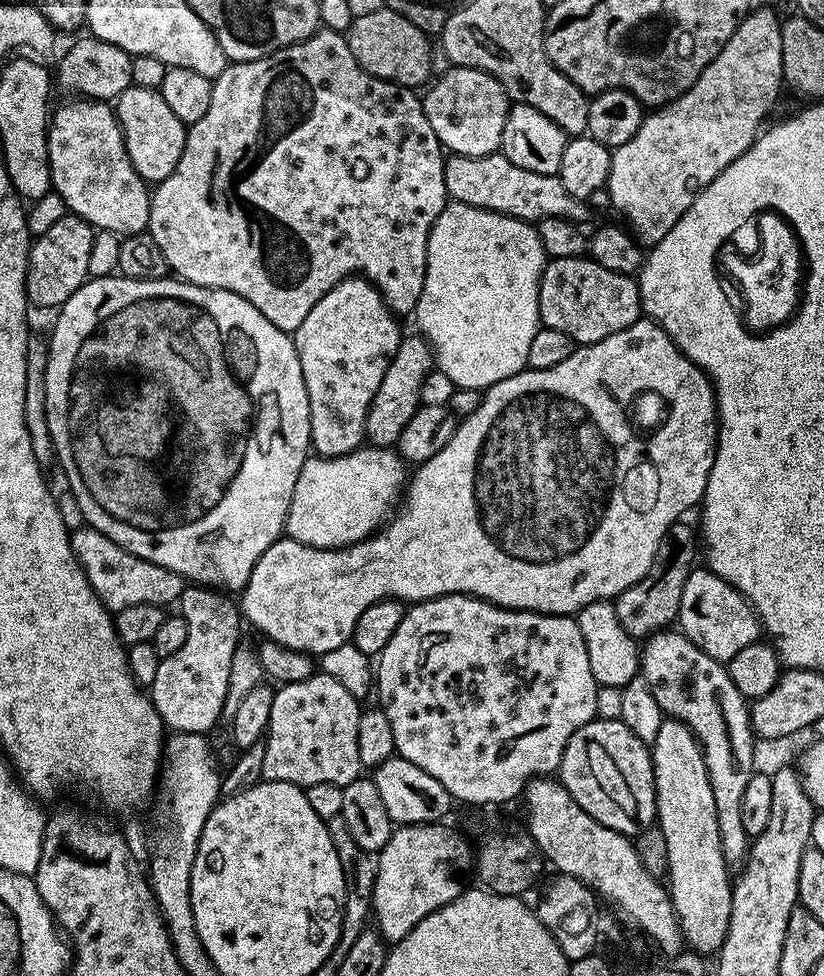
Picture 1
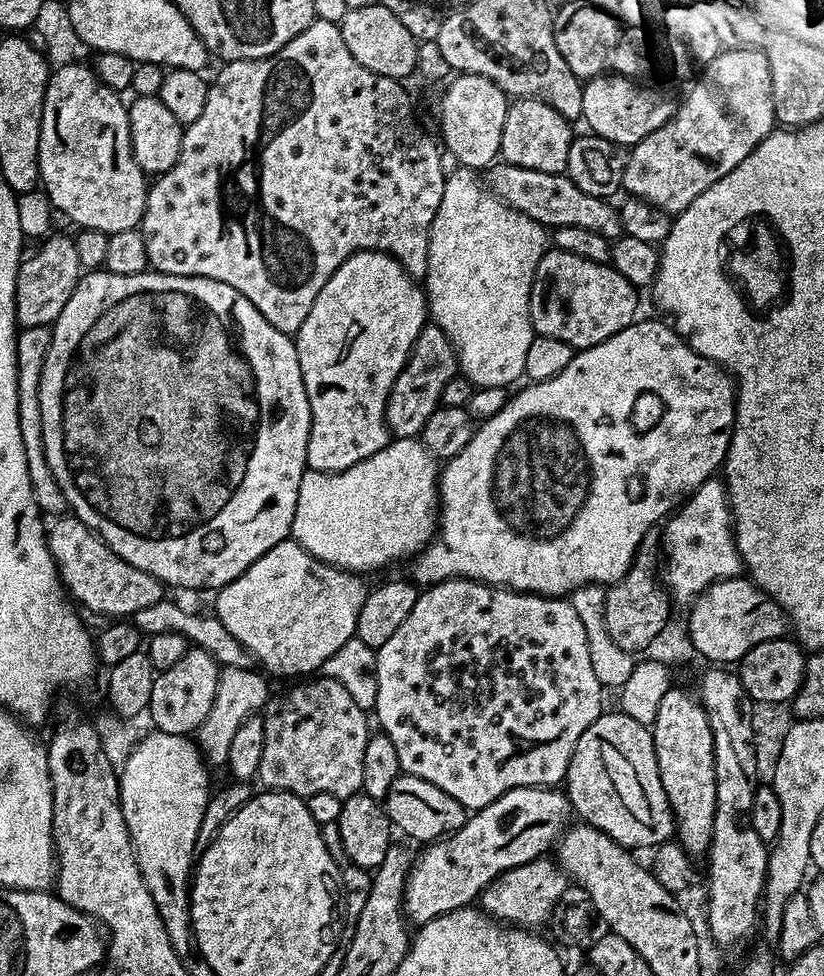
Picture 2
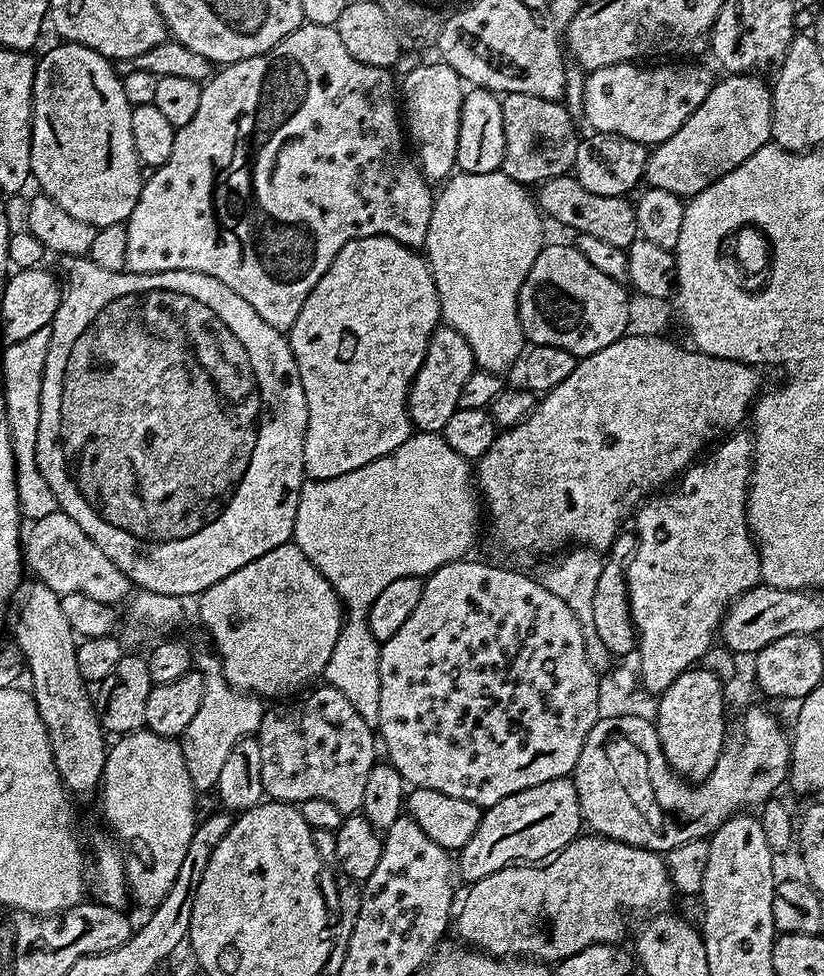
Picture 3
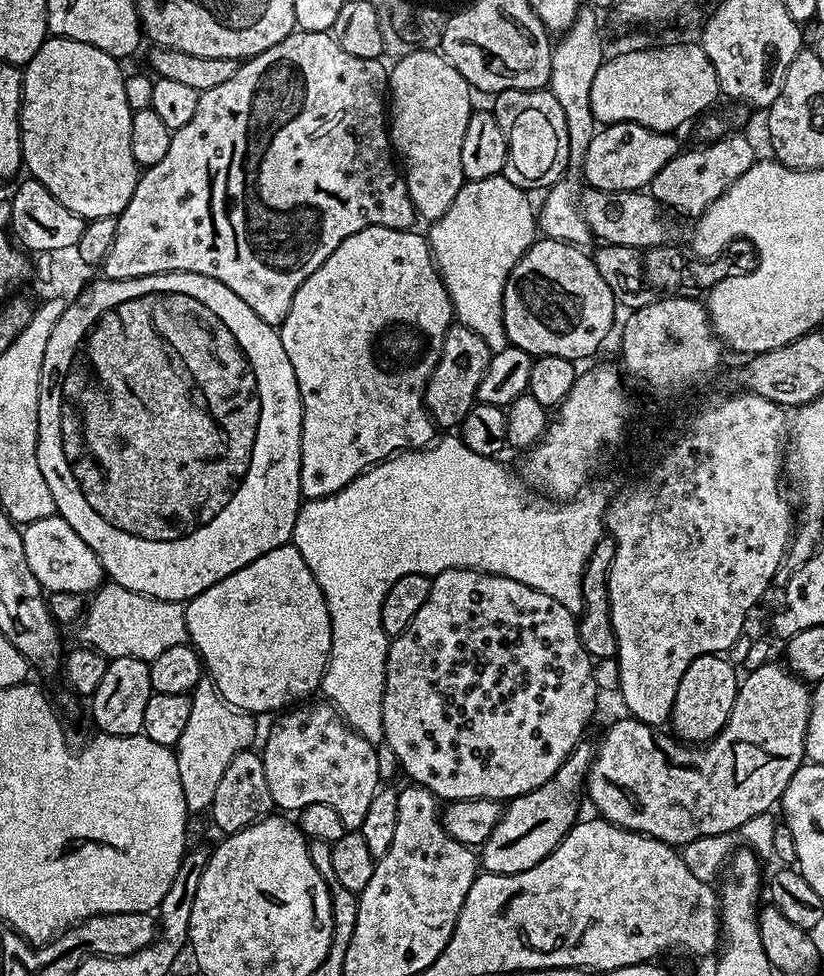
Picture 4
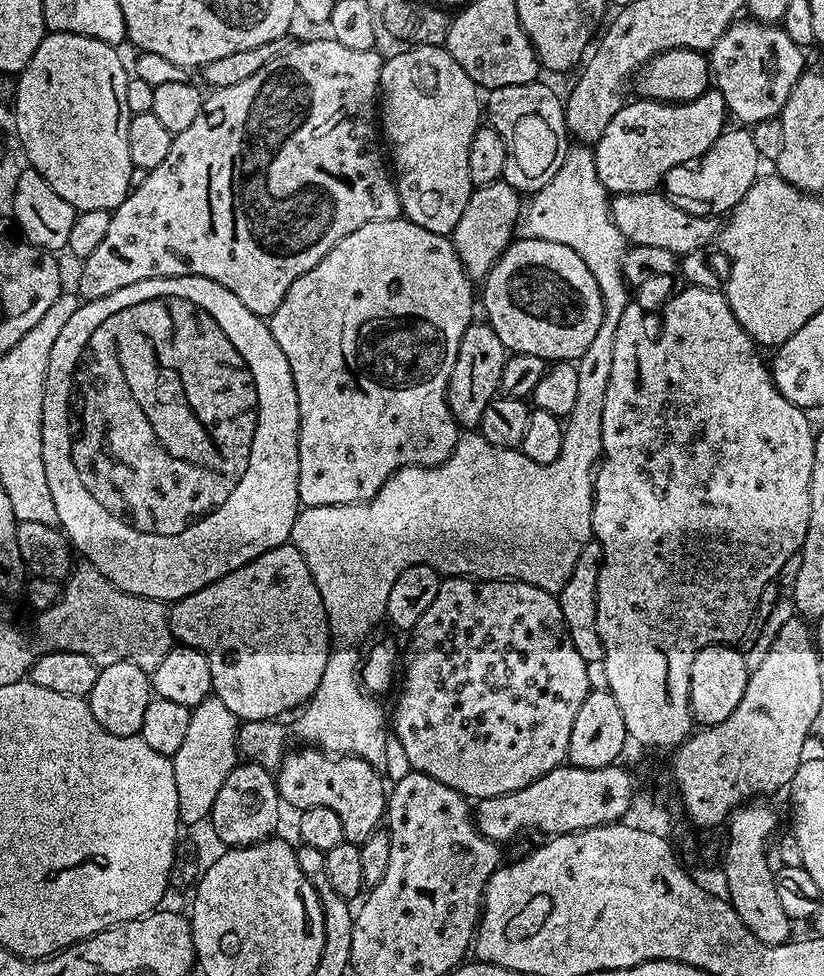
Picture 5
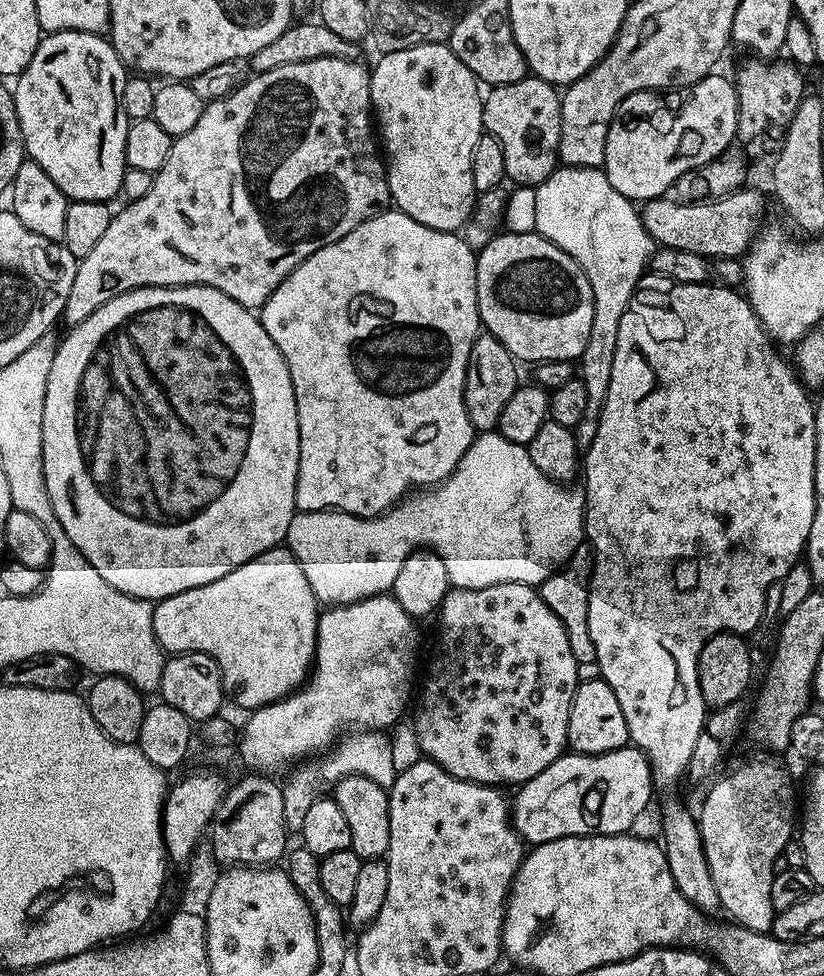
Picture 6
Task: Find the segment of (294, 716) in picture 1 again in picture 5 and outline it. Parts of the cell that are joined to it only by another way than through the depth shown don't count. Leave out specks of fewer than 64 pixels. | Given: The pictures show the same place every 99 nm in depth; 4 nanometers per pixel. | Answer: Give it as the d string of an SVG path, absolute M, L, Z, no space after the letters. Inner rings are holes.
M315 746L297 747L297 752L289 751L281 760L278 771L275 773L276 788L280 791L281 801L295 810L326 806L342 818L344 838L349 844L359 845L366 842L381 827L386 816L386 780L370 762L357 756L335 756Z

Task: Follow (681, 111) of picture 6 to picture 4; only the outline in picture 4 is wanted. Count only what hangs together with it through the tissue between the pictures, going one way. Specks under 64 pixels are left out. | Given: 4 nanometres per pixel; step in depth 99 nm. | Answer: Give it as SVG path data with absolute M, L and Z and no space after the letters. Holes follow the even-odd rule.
M634 122L601 127L593 136L585 154L582 176L588 188L607 192L635 192L649 187L651 180L676 154L682 145L671 132L655 132Z

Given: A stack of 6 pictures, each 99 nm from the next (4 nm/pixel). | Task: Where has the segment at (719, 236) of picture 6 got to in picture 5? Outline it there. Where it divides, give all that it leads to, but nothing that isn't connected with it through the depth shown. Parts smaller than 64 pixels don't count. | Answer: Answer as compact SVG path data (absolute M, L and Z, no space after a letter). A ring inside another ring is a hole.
M660 190L650 192L622 192L613 195L610 203L612 220L627 240L627 243L632 246L637 244L641 244L642 246L662 246L666 250L675 252L677 257L682 257L687 252L693 252L699 248L707 249L709 247L708 243L712 240L712 235L716 232L717 221L713 217L695 216L694 214L687 213L686 210L679 209Z

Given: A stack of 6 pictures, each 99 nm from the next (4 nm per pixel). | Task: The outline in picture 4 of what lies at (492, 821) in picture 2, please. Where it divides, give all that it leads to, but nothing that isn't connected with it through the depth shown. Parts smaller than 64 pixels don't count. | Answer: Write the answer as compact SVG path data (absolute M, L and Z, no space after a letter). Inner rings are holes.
M581 742L568 755L568 760L556 772L556 775L542 786L530 790L521 796L507 801L501 811L500 821L494 826L490 838L478 852L478 860L483 871L518 874L522 870L530 870L530 866L538 866L546 854L550 854L566 838L566 834L577 823L576 791L586 784L588 768L592 765L593 745Z

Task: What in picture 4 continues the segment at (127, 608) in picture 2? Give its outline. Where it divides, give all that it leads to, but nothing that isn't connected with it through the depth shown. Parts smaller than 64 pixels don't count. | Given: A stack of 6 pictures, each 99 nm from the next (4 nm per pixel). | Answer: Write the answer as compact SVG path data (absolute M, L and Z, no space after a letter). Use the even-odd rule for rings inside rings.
M59 514L50 518L38 518L23 525L22 535L26 562L30 562L30 570L34 570L34 578L48 592L75 592L77 594L91 594L105 583L106 573L100 565L98 554L78 538L74 526L63 520Z

